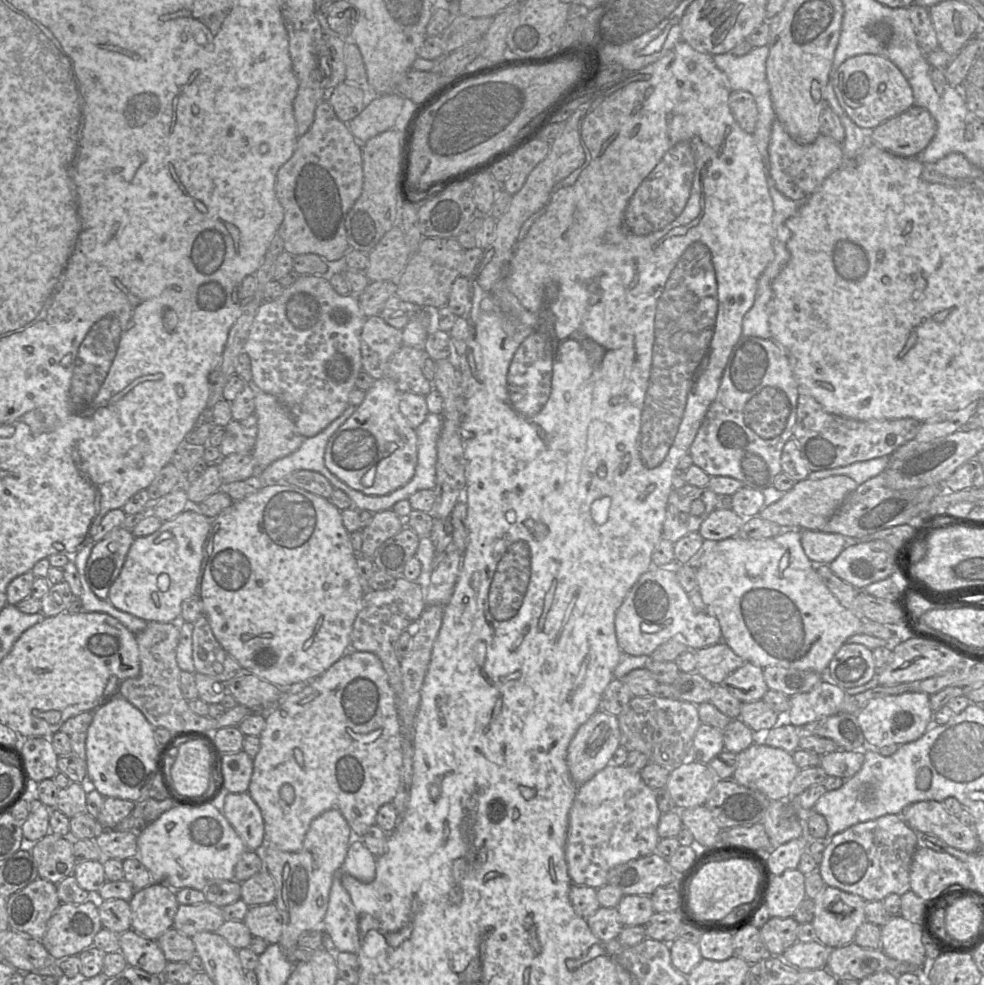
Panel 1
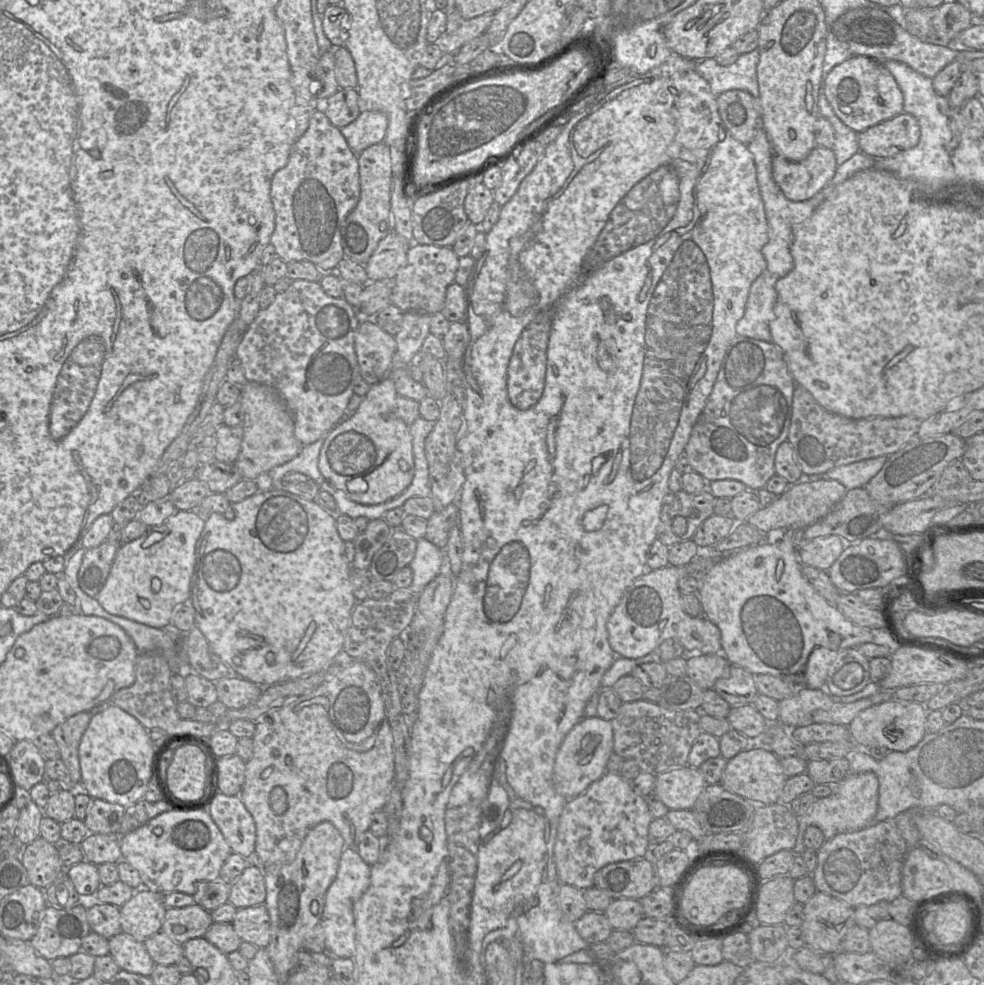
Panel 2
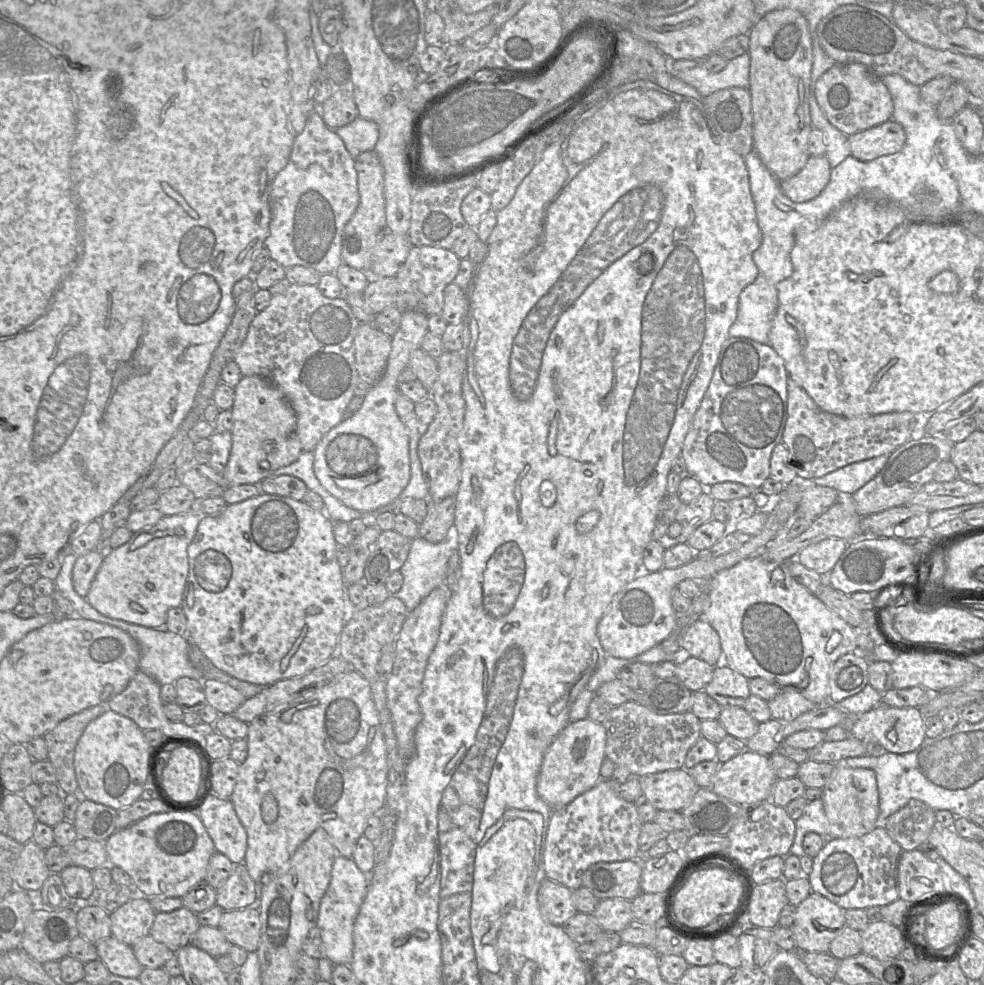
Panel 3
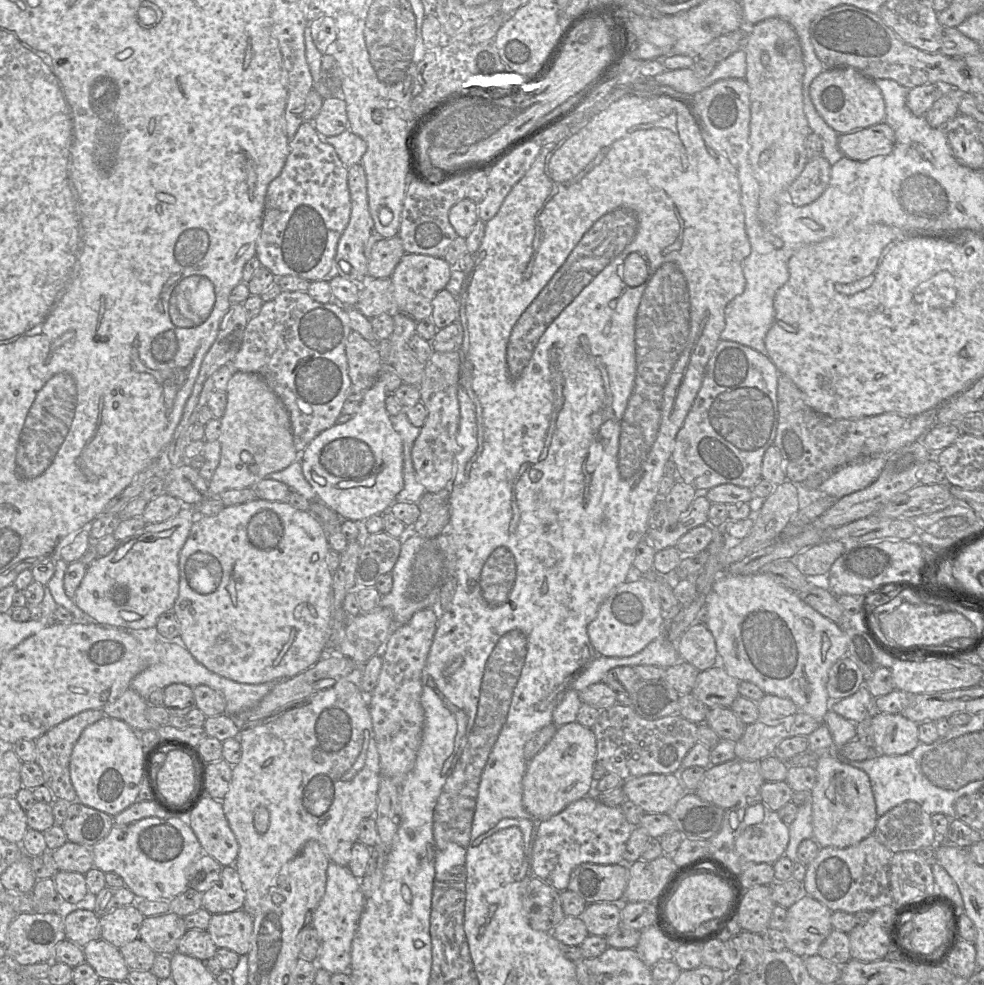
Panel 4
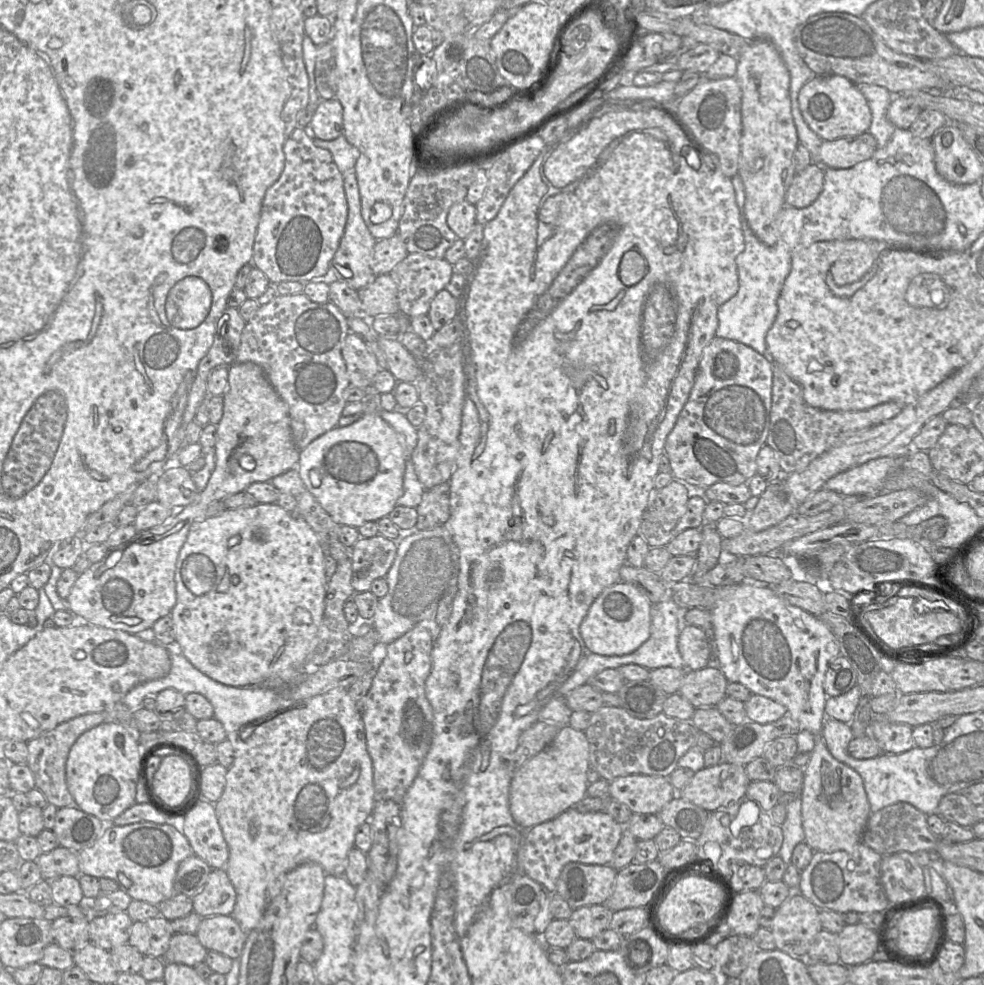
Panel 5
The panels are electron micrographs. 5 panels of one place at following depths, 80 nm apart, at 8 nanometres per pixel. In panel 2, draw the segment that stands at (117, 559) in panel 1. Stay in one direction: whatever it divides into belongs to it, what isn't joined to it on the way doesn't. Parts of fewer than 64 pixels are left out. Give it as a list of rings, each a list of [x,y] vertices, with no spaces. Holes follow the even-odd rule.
[[[106,540],[86,550],[78,572],[78,582],[87,595],[95,598],[105,585],[120,545]]]

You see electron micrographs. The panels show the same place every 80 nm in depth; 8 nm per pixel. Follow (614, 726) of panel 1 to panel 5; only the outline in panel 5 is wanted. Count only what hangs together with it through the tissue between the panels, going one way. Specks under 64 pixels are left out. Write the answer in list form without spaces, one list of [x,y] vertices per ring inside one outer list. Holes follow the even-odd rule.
[[[561,727],[553,741],[516,770],[510,785],[509,807],[515,824],[524,829],[550,821],[587,797],[589,743],[583,731]]]

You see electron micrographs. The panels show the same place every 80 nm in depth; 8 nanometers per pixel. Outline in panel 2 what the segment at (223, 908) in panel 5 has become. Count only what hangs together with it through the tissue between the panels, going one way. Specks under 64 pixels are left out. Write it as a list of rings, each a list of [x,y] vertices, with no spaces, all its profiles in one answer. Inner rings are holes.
[[[258,864],[248,866],[231,884],[228,902],[237,909],[260,905],[266,899],[263,868]]]

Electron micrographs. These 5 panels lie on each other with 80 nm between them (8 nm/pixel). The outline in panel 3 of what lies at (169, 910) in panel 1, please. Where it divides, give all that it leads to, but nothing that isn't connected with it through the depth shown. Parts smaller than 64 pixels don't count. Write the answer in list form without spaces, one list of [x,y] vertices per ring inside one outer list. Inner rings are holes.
[[[135,895],[110,913],[111,935],[132,945],[149,935],[156,913],[148,897]]]

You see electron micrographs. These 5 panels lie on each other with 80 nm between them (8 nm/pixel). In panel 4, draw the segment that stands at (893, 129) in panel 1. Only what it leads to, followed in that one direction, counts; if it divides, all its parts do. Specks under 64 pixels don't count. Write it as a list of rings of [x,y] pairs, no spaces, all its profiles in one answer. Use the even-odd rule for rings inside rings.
[[[885,122],[839,135],[838,145],[844,157],[858,162],[889,155],[896,142],[894,130]]]

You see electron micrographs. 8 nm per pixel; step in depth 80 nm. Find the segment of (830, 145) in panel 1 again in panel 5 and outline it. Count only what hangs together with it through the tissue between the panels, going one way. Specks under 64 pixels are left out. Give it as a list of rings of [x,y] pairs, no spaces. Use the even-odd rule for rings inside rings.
[[[812,164],[796,174],[786,194],[786,206],[803,209],[812,205],[823,190],[825,169]]]

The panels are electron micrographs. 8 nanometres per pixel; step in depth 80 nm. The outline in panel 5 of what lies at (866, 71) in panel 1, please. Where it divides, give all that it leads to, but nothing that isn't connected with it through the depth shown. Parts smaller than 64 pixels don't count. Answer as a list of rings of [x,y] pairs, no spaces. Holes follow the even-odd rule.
[[[843,76],[814,77],[801,89],[798,105],[807,125],[823,141],[859,136],[867,132],[872,123],[870,107],[858,85]]]

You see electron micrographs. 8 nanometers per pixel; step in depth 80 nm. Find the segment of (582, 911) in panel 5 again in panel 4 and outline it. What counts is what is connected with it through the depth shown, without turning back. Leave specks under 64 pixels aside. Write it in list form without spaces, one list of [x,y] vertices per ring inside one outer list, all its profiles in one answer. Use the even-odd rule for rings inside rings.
[[[594,902],[587,904],[578,916],[589,935],[605,936],[620,925],[621,902]]]

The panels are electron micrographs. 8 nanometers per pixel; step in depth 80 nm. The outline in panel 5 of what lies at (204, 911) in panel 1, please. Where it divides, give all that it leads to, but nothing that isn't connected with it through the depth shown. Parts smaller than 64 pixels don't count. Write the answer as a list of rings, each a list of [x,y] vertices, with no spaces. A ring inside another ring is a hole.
[[[158,916],[134,922],[127,943],[136,947],[144,956],[161,958],[168,950],[173,935],[171,921]]]

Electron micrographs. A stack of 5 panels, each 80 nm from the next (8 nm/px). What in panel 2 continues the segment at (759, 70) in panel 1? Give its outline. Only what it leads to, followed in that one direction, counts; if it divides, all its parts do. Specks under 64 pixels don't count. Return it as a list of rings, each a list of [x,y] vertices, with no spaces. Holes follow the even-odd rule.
[[[758,49],[739,55],[734,63],[727,66],[719,65],[714,58],[707,58],[699,62],[695,70],[709,83],[716,96],[729,90],[744,90],[757,100],[759,85],[756,70],[759,58]]]

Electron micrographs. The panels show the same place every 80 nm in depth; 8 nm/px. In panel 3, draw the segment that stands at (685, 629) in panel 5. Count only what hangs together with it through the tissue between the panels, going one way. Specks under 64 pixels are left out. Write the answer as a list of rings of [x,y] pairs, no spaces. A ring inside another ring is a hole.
[[[705,620],[693,622],[682,634],[680,645],[691,657],[712,666],[717,664],[722,652],[719,634]]]

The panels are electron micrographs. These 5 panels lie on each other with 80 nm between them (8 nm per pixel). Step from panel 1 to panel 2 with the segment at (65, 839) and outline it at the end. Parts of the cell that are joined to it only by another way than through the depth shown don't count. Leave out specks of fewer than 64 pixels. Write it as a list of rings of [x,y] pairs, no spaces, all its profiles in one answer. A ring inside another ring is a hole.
[[[38,837],[23,848],[21,861],[27,871],[29,884],[40,889],[48,887],[69,869],[63,867],[57,846],[42,837]]]

